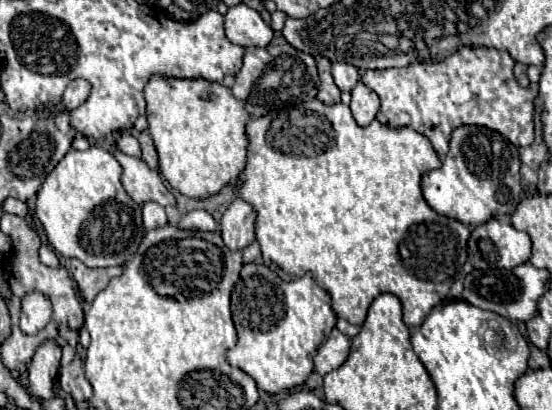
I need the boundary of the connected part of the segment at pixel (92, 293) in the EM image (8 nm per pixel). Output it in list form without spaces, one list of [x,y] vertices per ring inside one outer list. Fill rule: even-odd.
[[[71,258],[67,260],[67,268],[69,272],[73,274],[73,278],[77,280],[81,292],[83,292],[83,298],[85,298],[85,304],[91,304],[95,300],[95,296],[109,284],[109,280],[113,276],[121,276],[125,266],[113,266],[113,268],[89,268],[85,266],[81,260],[77,258]]]

